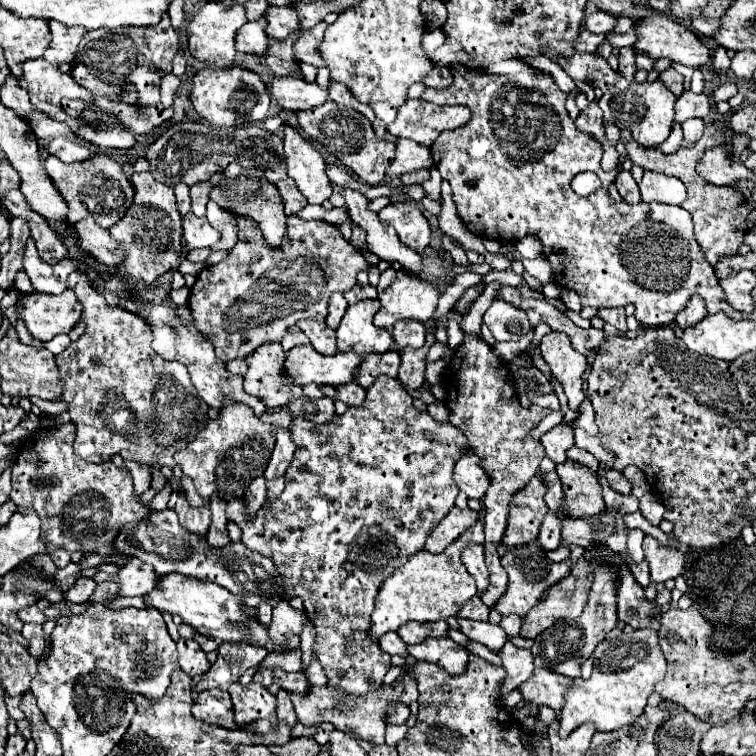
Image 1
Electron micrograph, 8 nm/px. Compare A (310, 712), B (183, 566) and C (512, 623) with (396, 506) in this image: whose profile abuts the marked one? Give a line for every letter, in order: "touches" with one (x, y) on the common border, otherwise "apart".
A: touches (353, 694)
B: touches (273, 563)
C: apart

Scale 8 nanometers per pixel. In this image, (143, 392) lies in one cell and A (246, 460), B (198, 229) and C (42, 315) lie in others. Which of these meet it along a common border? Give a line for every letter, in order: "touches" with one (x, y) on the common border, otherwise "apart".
A: touches (189, 442)
B: apart
C: touches (64, 291)

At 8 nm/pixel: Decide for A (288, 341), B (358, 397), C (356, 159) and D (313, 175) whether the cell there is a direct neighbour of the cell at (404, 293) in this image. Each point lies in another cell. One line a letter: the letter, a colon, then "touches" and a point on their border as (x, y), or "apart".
A: apart
B: apart
C: apart
D: apart

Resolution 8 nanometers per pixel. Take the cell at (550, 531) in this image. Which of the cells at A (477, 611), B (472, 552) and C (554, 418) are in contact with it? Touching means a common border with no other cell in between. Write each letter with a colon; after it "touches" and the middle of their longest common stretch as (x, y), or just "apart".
A: apart
B: apart
C: apart

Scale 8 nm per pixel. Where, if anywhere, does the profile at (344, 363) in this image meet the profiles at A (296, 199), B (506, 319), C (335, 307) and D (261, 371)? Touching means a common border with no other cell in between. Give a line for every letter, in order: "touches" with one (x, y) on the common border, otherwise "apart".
A: apart
B: apart
C: apart
D: touches (286, 373)

